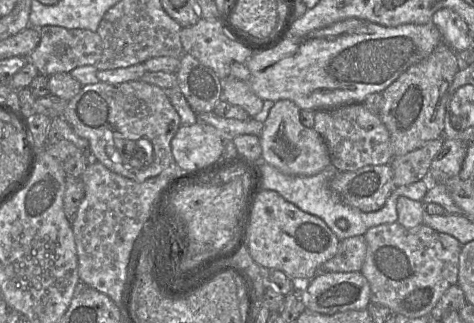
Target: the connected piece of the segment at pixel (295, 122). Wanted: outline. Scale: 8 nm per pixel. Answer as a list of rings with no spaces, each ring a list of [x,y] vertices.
[[[282,99],[274,103],[259,136],[262,160],[287,175],[312,176],[331,165],[331,159],[322,136],[301,124],[300,113],[301,109],[291,100]]]

